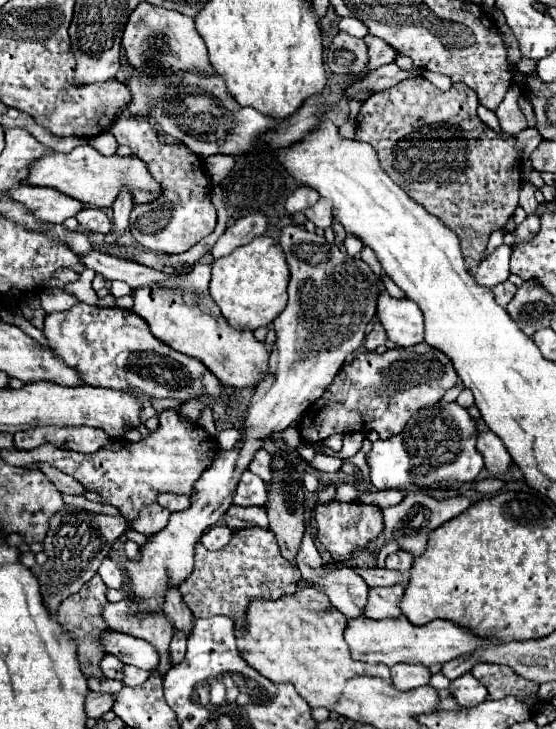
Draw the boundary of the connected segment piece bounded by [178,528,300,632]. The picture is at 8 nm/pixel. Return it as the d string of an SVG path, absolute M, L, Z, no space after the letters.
M244 528L238 532L236 536L238 540L232 540L226 544L226 548L222 550L206 550L200 542L196 544L194 550L194 570L190 574L190 578L186 578L180 584L180 594L184 598L184 602L188 604L188 608L192 610L192 614L196 618L210 618L216 614L224 614L230 616L238 626L238 630L246 630L246 612L252 600L256 598L266 598L266 600L278 600L282 596L294 594L298 590L298 582L300 582L300 572L298 568L294 568L292 564L286 564L286 560L282 558L278 544L274 540L274 534L270 530L262 530L262 528Z

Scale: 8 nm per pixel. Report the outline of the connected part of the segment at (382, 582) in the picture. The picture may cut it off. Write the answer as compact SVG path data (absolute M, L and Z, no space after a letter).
M374 568L374 570L356 570L370 588L374 586L394 586L394 584L408 584L408 572L392 572L390 568Z

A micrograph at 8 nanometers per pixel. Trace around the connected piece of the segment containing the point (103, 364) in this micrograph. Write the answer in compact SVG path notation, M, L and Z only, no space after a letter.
M78 302L66 312L52 312L44 322L44 336L68 366L76 368L82 382L90 386L136 392L146 398L176 398L188 402L192 398L220 398L222 382L194 356L176 352L158 340L146 320L132 310L100 308Z

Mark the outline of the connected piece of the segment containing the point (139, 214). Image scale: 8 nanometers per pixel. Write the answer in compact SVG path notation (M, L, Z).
M128 118L116 120L110 128L118 144L126 144L132 148L152 174L152 178L162 186L162 194L154 198L150 204L136 204L130 214L130 232L138 244L154 252L180 254L190 250L202 238L212 234L216 226L216 208L210 200L212 184L206 176L206 168L202 168L202 158L194 156L186 146L162 144L156 140L156 130L144 118Z

